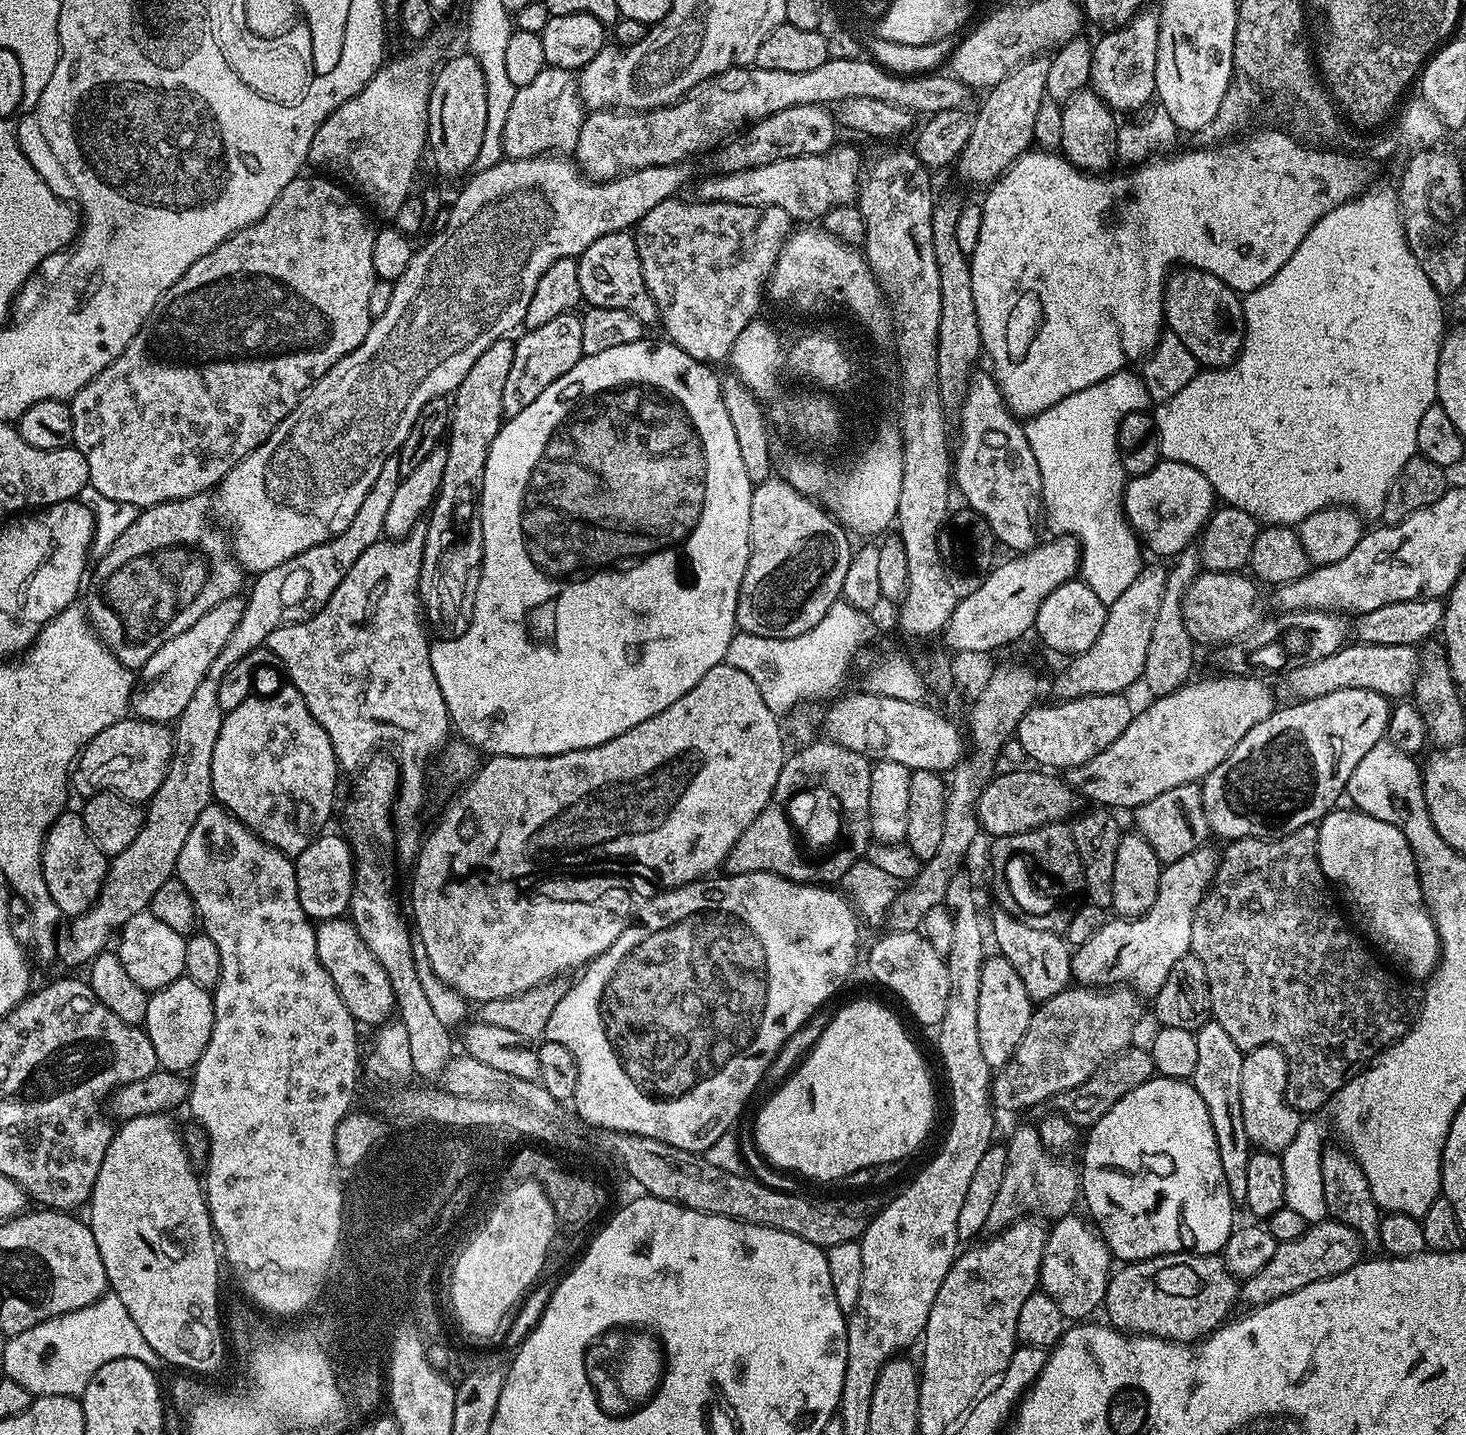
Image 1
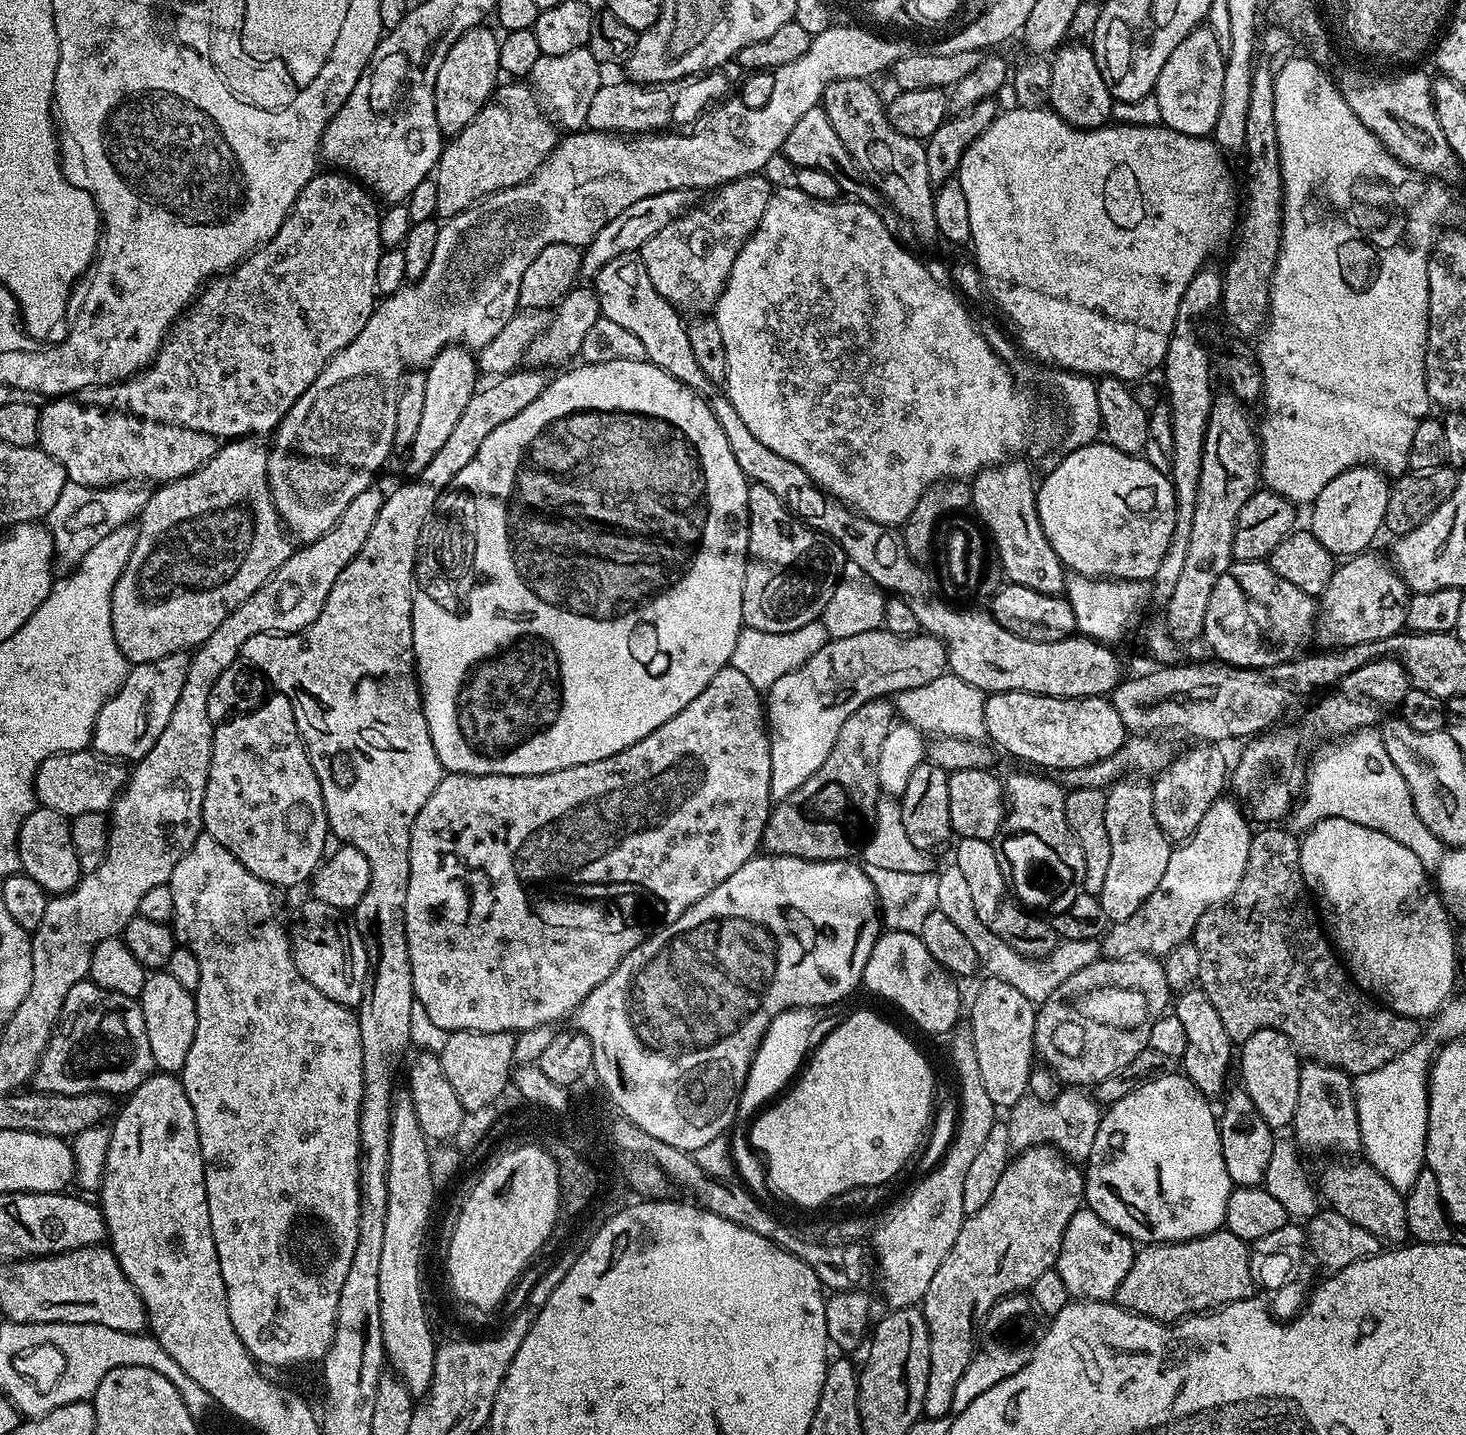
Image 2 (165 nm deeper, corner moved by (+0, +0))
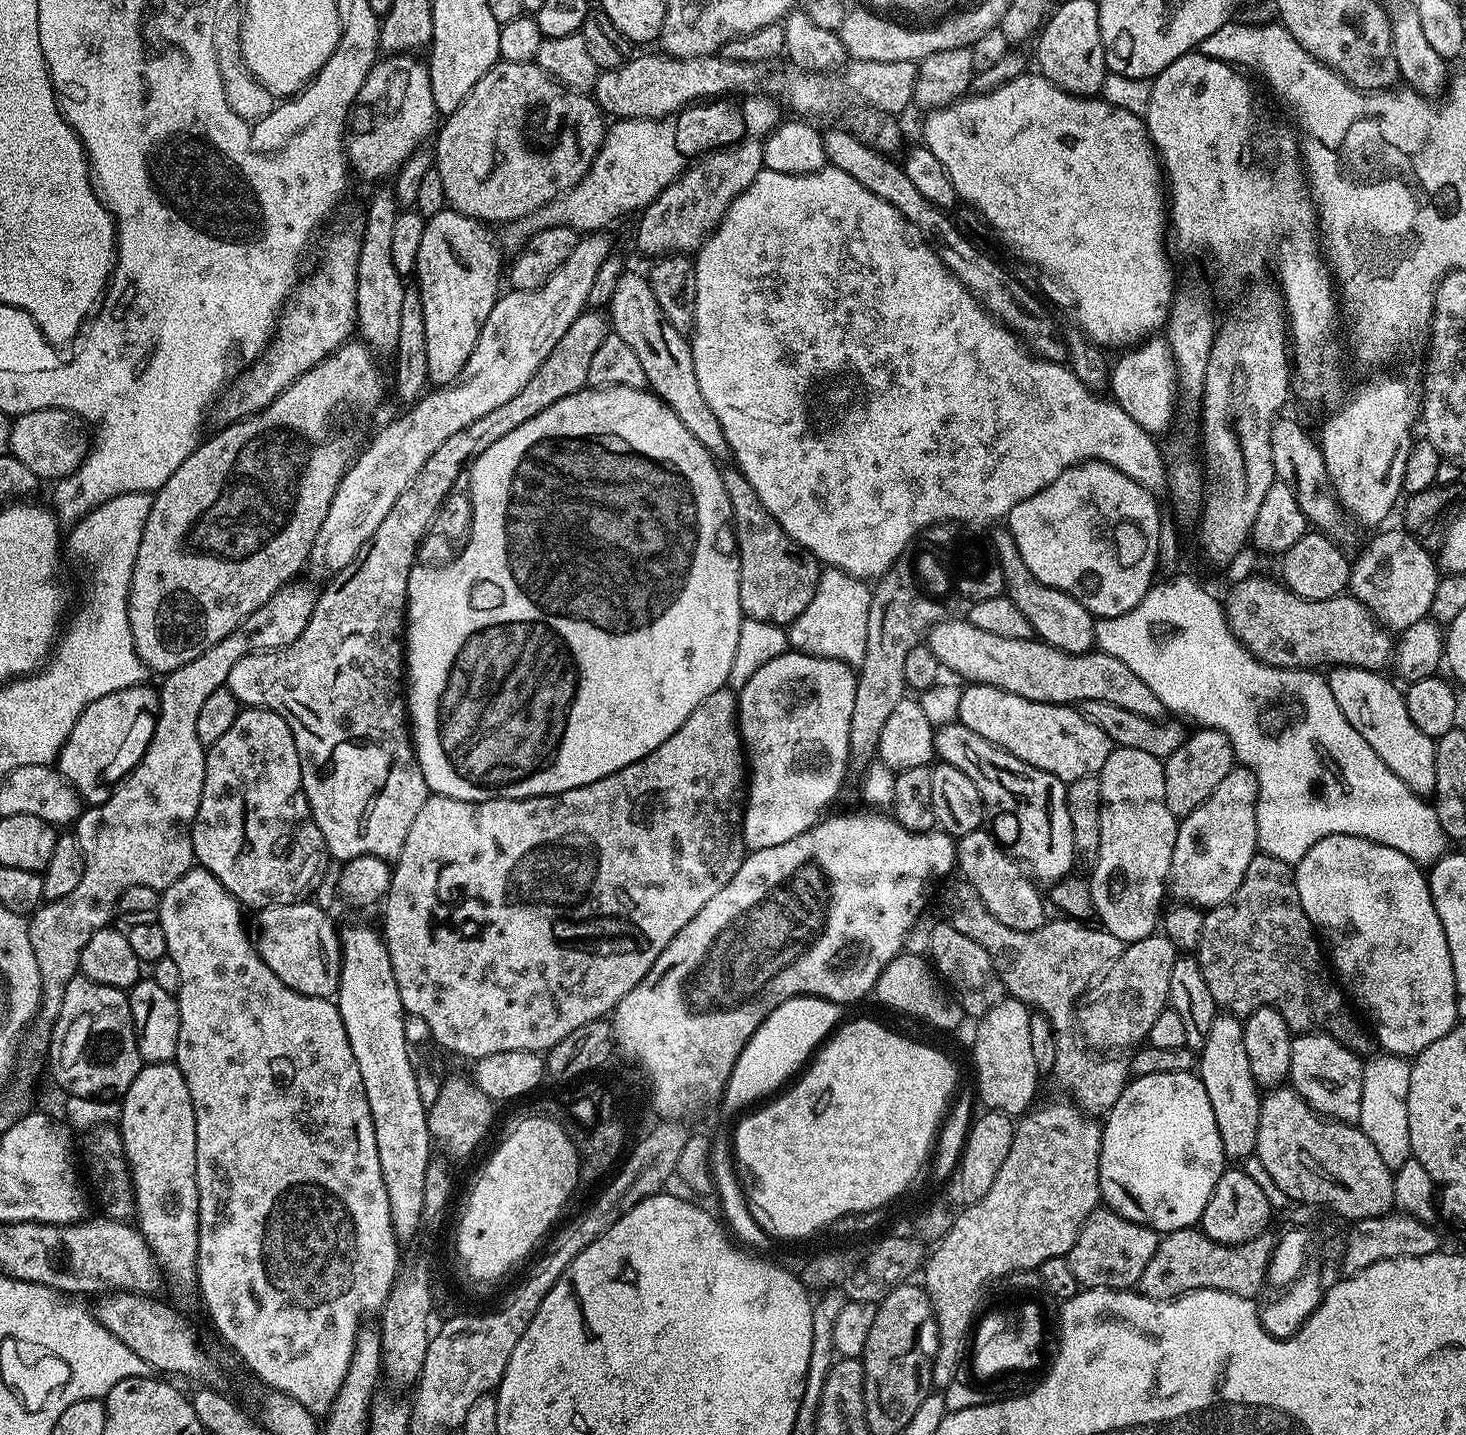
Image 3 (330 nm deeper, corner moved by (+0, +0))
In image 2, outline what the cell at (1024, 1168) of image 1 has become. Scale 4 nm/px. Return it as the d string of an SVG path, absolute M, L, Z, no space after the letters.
M1064 1088L1053 1102L1042 1102L1027 1094L1020 1098L1012 1108L1007 1109L1008 1117L1004 1120L1010 1133L1013 1153L1019 1154L1039 1144L1051 1144L1070 1161L1087 1161L1090 1146L1094 1146L1094 1138L1098 1135L1102 1108L1086 1093L1080 1088Z

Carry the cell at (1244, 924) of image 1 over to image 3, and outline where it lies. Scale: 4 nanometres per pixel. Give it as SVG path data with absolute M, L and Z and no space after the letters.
M1258 854L1252 859L1250 866L1246 866L1246 878L1242 882L1242 886L1238 886L1238 890L1225 904L1217 904L1216 907L1207 909L1198 945L1198 959L1200 962L1200 969L1202 970L1202 976L1206 978L1206 986L1210 986L1210 994L1216 999L1217 1005L1220 1005L1223 1009L1231 1010L1235 1015L1246 1018L1250 1013L1259 1008L1276 1008L1278 1014L1282 1014L1282 1018L1288 1023L1288 1027L1293 1033L1303 1034L1313 1031L1313 1029L1327 1032L1328 1035L1334 1037L1335 1040L1341 1040L1347 1048L1357 1054L1363 1053L1363 1048L1367 1046L1368 1040L1364 1037L1363 1030L1356 1025L1355 1018L1347 1016L1347 1014L1344 1013L1344 1000L1346 1001L1345 993L1337 987L1333 977L1330 975L1330 968L1326 963L1325 949L1318 939L1318 932L1311 918L1306 914L1306 910L1302 910L1302 902L1298 898L1298 890L1296 889L1295 875L1293 869L1286 862L1282 862L1273 856L1265 856L1263 854Z

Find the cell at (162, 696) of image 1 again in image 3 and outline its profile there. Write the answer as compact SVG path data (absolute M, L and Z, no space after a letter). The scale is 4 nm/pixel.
M141 682L126 690L114 690L86 706L76 719L74 730L60 747L58 771L77 793L96 792L99 788L111 789L129 776L138 766L142 754L146 754L146 746L150 746L150 738L154 734L156 716L160 712L160 694L155 687L147 688L147 683Z

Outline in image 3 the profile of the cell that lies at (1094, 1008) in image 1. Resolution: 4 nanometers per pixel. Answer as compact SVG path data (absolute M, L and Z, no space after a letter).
M1162 932L1127 945L1099 979L1091 993L1092 1000L1079 1011L1078 1018L1087 1039L1120 1048L1135 1047L1145 1041L1155 1019L1168 1006L1171 971L1179 955L1176 944Z

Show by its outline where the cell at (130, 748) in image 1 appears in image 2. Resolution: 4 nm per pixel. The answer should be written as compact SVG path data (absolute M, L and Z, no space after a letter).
M92 750L82 752L59 752L57 756L46 758L36 771L36 802L41 808L49 808L66 817L91 812L107 813L120 795L126 783L126 768L120 762L113 762Z

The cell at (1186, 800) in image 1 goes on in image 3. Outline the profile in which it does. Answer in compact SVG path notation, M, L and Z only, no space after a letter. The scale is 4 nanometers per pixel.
M1200 728L1189 740L1185 739L1164 760L1164 777L1166 778L1166 804L1178 817L1183 818L1206 802L1214 790L1218 790L1218 782L1230 774L1237 763L1236 751L1232 748L1232 740L1219 728Z

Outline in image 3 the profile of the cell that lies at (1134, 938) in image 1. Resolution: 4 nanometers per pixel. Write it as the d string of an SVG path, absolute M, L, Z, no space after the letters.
M1234 766L1218 790L1179 821L1170 873L1170 892L1180 902L1189 902L1207 910L1225 904L1242 886L1246 866L1258 855L1256 803L1258 778L1247 766Z

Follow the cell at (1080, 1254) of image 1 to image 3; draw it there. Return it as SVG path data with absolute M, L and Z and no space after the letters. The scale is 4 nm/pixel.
M1100 1206L1084 1224L1084 1229L1080 1231L1066 1259L1070 1270L1074 1270L1074 1278L1081 1289L1115 1288L1117 1290L1128 1290L1139 1285L1142 1270L1146 1270L1146 1266L1150 1266L1150 1258L1154 1258L1154 1250L1160 1245L1160 1241L1161 1237L1154 1229L1130 1222L1112 1211L1111 1208Z

